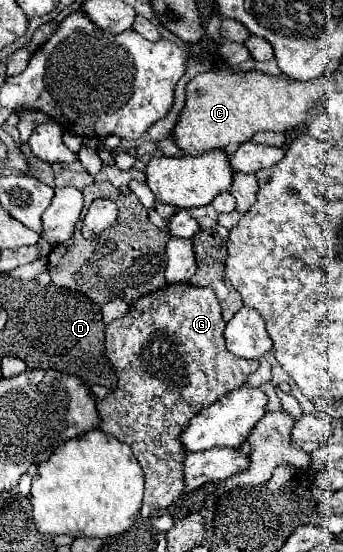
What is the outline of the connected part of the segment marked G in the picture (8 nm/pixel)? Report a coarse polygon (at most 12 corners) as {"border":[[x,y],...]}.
{"border":[[166,284],[106,326],[98,428],[132,446],[140,510],[186,492],[180,442],[258,368],[212,288]]}

